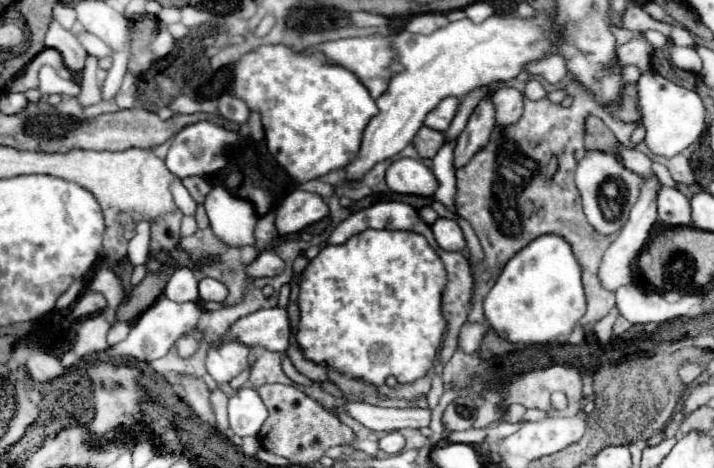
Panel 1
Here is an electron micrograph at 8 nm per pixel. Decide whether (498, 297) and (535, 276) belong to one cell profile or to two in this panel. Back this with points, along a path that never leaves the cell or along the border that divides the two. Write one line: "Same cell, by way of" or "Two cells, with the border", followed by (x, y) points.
Same cell, by way of (516, 290)

